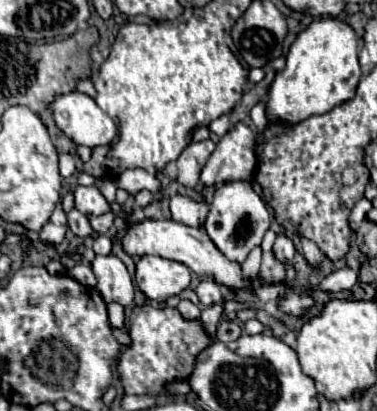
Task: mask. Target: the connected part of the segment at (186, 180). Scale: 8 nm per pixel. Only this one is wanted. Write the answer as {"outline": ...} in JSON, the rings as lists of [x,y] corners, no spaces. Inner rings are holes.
{"outline":[[[206,139],[206,141],[200,141],[200,143],[192,143],[182,151],[182,155],[178,159],[178,171],[180,171],[178,183],[180,185],[202,193],[204,185],[200,181],[200,171],[208,163],[208,157],[212,155],[214,147],[216,147],[214,141]]]}

